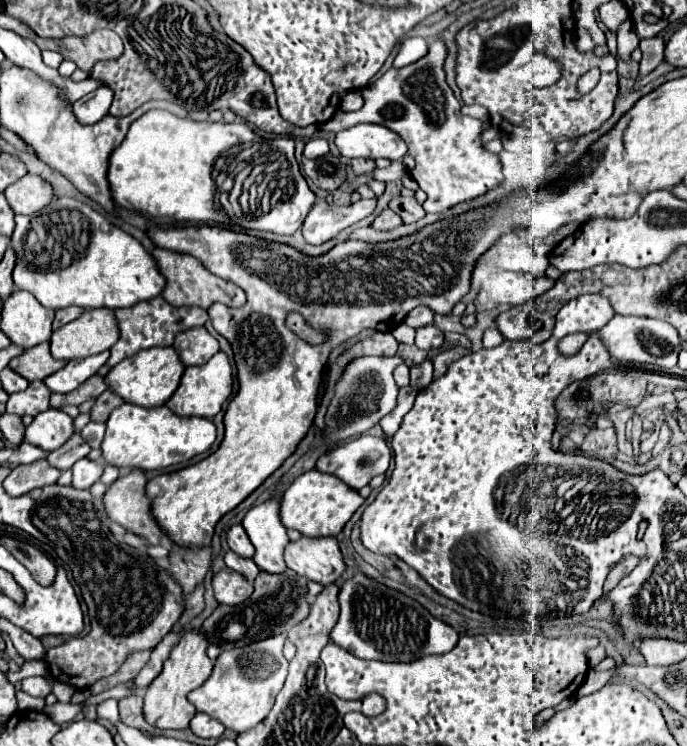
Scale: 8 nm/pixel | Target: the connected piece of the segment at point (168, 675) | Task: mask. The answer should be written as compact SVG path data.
M200 630L182 634L180 642L170 652L170 658L164 662L162 672L146 688L142 712L144 712L144 718L150 726L160 728L160 730L188 728L188 722L196 714L196 708L188 702L186 696L194 688L202 686L206 682L206 678L212 674L212 660L206 656L206 648L208 648L208 640L202 636Z

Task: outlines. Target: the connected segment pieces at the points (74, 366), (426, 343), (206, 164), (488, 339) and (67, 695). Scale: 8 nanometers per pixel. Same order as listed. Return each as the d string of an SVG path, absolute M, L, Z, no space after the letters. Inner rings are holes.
M100 352L82 360L70 360L62 370L58 370L54 376L48 376L44 382L52 392L68 394L76 390L82 382L86 382L92 374L96 374L108 362L108 358L110 352Z
M422 326L416 330L416 346L422 350L436 350L444 344L444 332L436 326Z
M150 110L130 126L124 142L110 156L108 180L114 202L126 210L136 210L152 218L180 216L180 222L212 222L244 230L272 230L278 234L296 232L314 204L314 192L308 188L294 158L294 138L262 138L246 122L194 122L190 118L178 118L166 110ZM258 164L262 178L272 176L270 200L264 188L258 186L252 188L256 192L254 200L244 200L242 190L234 204L230 204L228 190L228 210L220 202L216 208L218 180L222 178L224 182L226 176L236 180L242 168L254 170Z
M488 328L486 332L484 332L484 346L486 348L494 348L494 346L498 346L498 344L502 344L504 342L504 336L496 330L496 328Z
M52 676L48 678L48 680L52 680L52 692L57 697L58 701L62 703L69 703L74 692L76 692L76 688L74 686L70 686L69 684L62 684L62 682L56 682Z

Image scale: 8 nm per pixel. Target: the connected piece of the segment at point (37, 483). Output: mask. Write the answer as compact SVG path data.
M46 459L22 464L15 467L12 474L4 480L4 490L10 496L22 496L32 488L56 484L58 476L60 476L60 470L52 468Z

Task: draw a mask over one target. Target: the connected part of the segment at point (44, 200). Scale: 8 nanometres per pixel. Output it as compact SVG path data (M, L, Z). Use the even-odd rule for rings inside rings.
M26 174L6 188L6 200L16 214L34 214L48 206L52 198L52 186L36 174Z

